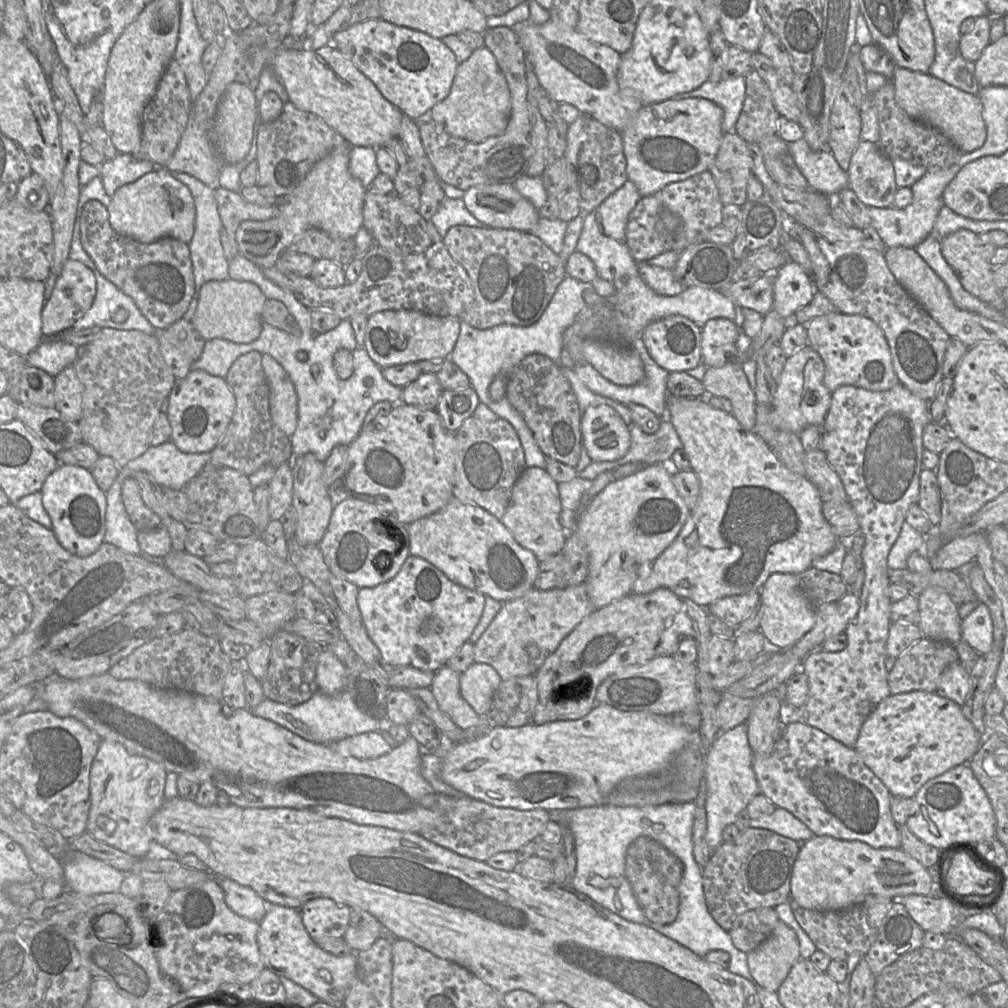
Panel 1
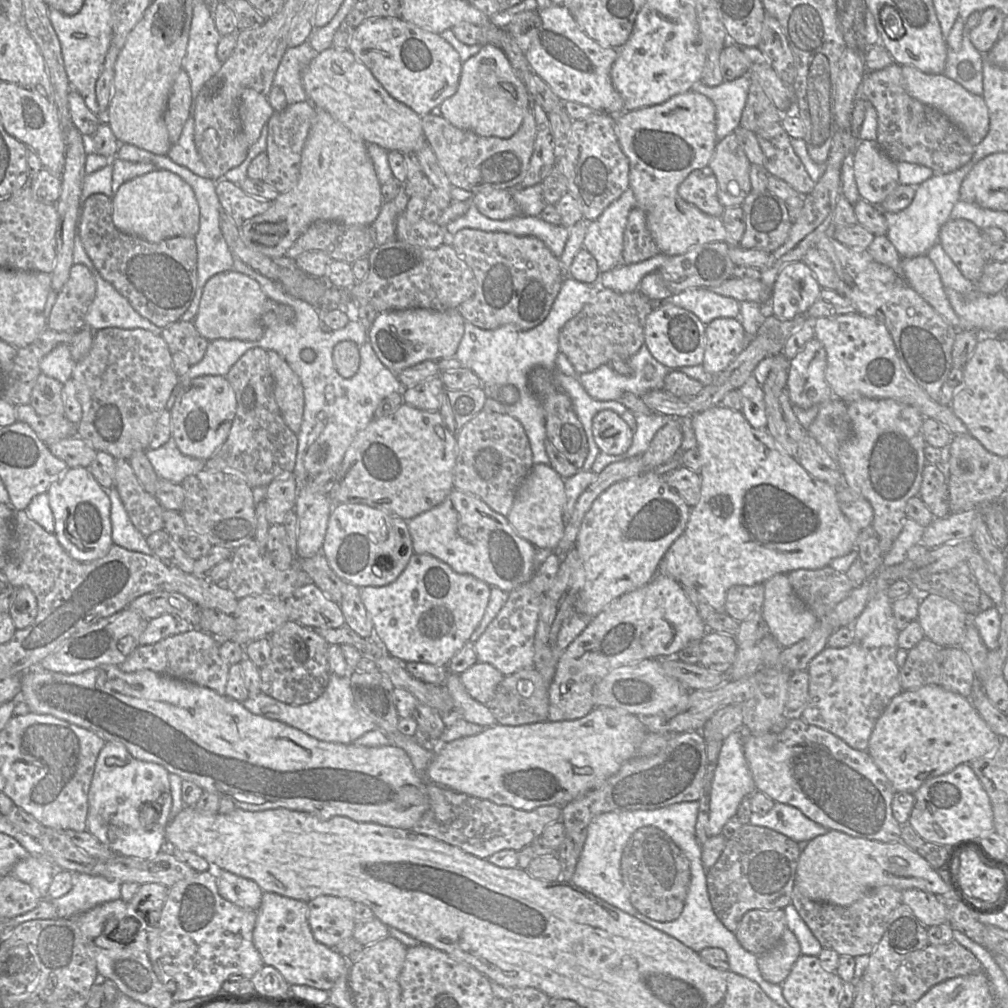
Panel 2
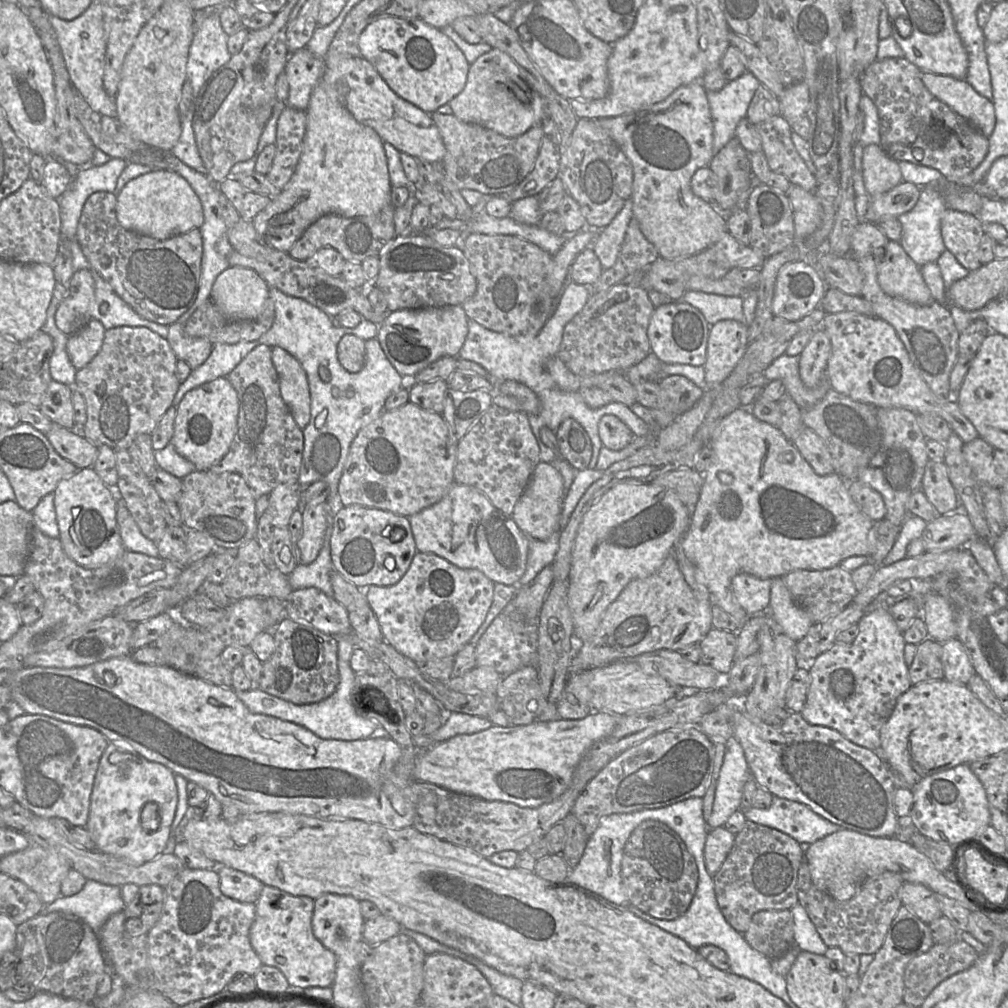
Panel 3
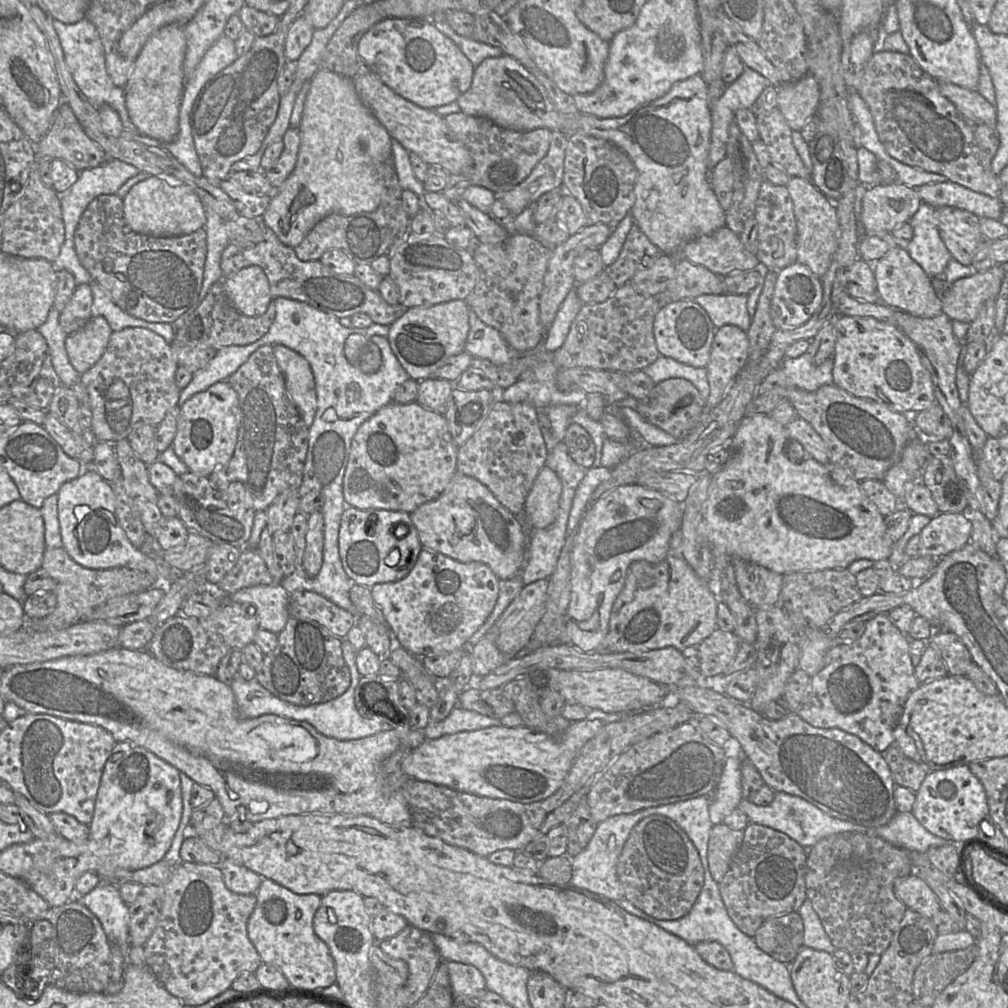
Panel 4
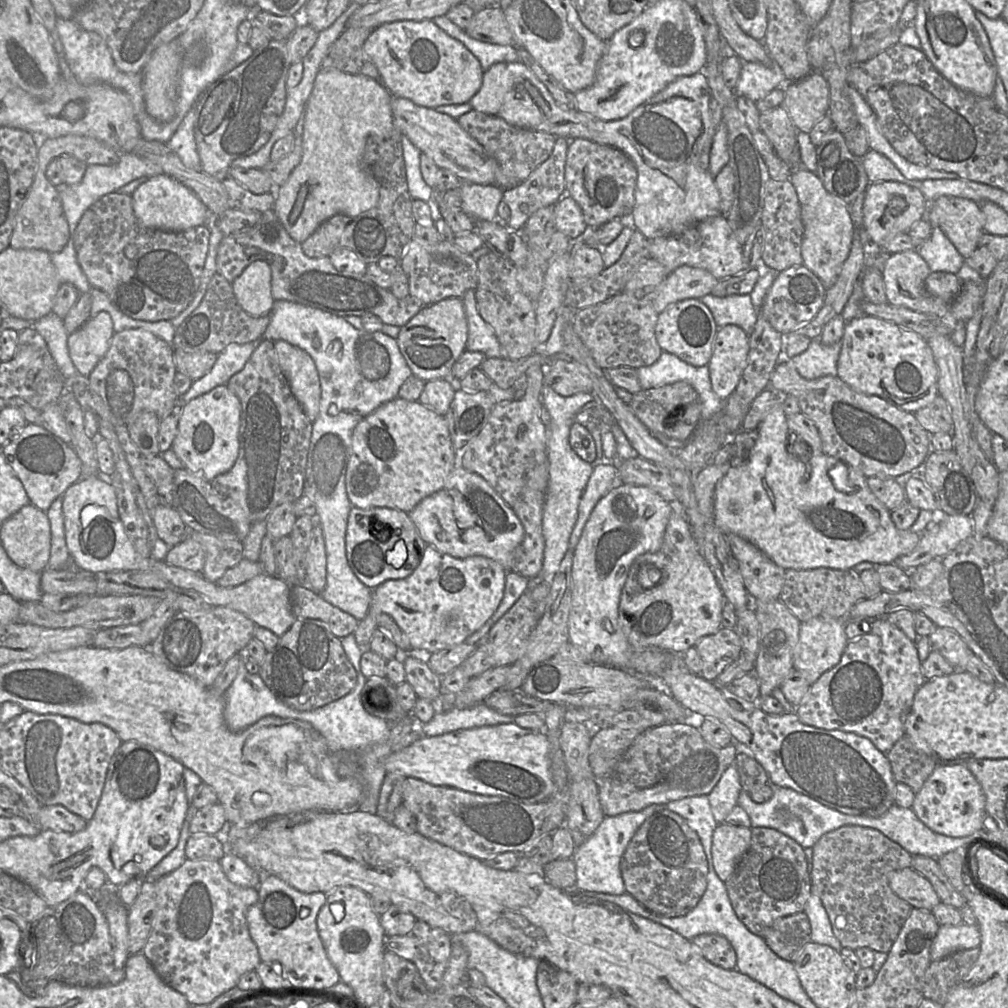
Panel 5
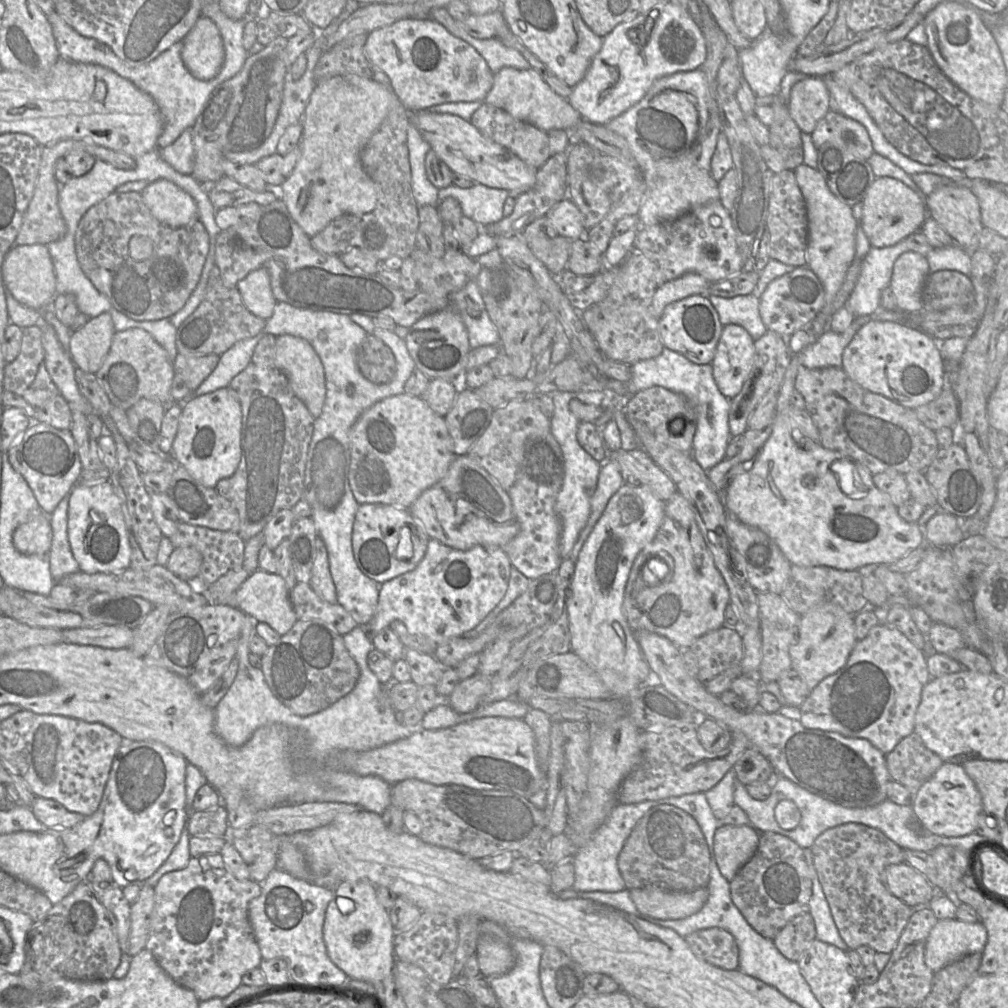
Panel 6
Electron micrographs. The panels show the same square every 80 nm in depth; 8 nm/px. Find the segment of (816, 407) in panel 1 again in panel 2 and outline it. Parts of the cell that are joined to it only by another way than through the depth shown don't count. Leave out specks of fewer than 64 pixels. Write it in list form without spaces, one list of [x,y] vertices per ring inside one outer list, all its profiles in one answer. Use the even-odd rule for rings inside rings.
[[[813,337],[789,361],[786,389],[793,407],[807,409],[834,396],[825,381],[825,369],[826,351]]]

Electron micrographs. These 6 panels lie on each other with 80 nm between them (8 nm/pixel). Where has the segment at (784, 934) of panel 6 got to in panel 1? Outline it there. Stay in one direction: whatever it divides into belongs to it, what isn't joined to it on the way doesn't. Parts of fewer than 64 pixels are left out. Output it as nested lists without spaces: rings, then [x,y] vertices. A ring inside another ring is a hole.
[[[758,908],[739,915],[729,930],[734,946],[750,953],[763,943],[779,921],[774,908]]]

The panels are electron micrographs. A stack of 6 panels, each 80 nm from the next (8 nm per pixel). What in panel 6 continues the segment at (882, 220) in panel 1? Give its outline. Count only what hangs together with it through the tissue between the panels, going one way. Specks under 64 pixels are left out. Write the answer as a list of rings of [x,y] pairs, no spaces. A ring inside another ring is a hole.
[[[956,244],[933,248],[926,256],[930,273],[940,270],[954,270],[971,275],[971,253]]]

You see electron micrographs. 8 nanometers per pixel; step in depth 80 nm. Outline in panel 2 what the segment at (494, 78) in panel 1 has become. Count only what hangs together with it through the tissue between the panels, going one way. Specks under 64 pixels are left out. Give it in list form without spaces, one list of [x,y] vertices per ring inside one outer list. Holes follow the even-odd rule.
[[[488,43],[462,64],[459,85],[456,93],[444,100],[434,113],[438,113],[453,126],[472,131],[480,136],[510,138],[520,128],[524,115],[531,109],[531,97],[522,79],[515,72],[504,52]]]

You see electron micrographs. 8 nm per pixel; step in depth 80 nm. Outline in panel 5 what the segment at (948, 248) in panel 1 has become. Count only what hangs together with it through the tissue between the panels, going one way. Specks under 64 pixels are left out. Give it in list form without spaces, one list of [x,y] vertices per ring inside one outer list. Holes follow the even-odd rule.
[[[941,196],[928,203],[926,218],[932,225],[938,225],[965,260],[979,246],[984,233],[984,215],[975,201]]]

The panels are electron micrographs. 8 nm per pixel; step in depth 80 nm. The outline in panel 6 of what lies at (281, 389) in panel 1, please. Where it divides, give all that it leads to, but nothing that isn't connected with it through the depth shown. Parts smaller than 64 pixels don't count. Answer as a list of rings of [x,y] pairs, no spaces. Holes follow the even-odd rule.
[[[293,335],[277,336],[275,364],[287,376],[294,394],[305,404],[312,416],[318,418],[326,398],[326,379],[321,359],[311,344]]]

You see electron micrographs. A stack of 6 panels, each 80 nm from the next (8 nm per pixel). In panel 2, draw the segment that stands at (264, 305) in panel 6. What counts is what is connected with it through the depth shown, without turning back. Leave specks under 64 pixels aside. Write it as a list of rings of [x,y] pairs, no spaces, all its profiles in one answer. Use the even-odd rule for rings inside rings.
[[[234,270],[219,273],[206,282],[193,323],[208,341],[257,341],[264,334],[262,309],[266,299],[268,297],[259,283],[251,277]]]

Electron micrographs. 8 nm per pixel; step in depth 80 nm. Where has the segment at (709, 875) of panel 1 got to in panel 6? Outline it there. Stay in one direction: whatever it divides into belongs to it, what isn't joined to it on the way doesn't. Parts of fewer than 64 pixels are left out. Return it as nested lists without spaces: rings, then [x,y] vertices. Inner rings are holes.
[[[775,832],[759,835],[755,852],[729,881],[729,886],[732,902],[747,923],[761,936],[771,940],[792,918],[809,912],[812,880],[803,849]]]

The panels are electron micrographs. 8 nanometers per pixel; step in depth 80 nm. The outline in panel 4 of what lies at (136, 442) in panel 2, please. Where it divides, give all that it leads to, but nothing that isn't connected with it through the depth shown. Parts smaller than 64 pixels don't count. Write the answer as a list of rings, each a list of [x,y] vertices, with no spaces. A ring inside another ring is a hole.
[[[127,327],[113,331],[101,358],[86,372],[79,381],[89,395],[89,408],[92,412],[90,431],[96,442],[114,444],[128,438],[135,424],[146,423],[158,426],[167,412],[178,404],[181,389],[175,381],[178,364],[170,344],[155,332],[142,327]]]

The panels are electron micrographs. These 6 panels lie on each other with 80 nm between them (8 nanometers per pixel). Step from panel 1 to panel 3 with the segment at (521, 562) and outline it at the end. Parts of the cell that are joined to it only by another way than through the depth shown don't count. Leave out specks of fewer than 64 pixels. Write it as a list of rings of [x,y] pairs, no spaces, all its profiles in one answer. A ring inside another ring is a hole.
[[[454,483],[439,502],[409,519],[419,552],[433,553],[461,569],[479,570],[504,585],[517,585],[526,570],[530,538],[475,487]]]

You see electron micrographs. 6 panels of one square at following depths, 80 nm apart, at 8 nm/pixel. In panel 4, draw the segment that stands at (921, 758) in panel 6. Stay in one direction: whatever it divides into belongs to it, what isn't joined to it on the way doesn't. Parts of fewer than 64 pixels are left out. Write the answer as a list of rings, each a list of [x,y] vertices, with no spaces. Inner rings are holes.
[[[891,744],[882,753],[890,768],[896,785],[906,787],[916,793],[929,771],[927,766],[913,761],[903,754],[896,744]]]

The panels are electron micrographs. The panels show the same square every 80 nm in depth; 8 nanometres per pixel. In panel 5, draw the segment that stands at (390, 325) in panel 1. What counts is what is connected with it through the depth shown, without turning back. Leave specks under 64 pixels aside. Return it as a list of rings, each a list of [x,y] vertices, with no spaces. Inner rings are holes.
[[[452,297],[425,306],[406,325],[401,327],[396,341],[412,374],[424,382],[428,382],[450,377],[453,365],[466,350],[467,339],[468,322],[463,301],[461,298]]]

